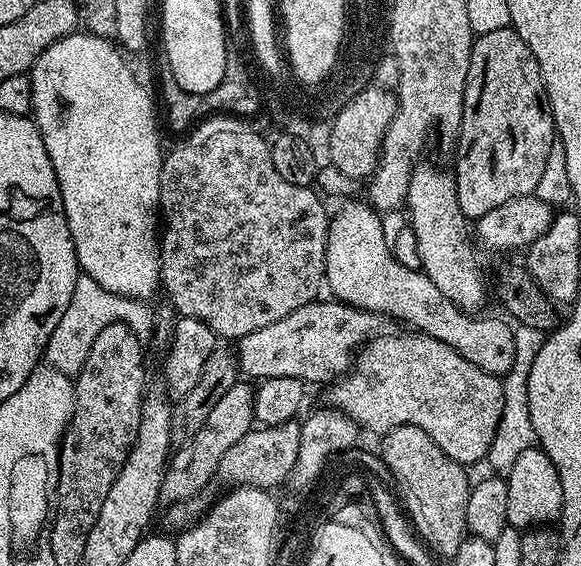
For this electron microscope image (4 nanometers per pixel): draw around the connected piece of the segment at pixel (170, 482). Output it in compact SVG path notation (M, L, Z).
M244 384L232 386L219 399L219 404L211 408L211 413L207 415L203 428L199 428L199 432L195 432L191 440L180 443L172 451L161 485L162 503L186 502L188 498L200 495L201 489L209 481L214 481L217 465L223 460L223 452L227 452L227 448L231 448L242 436L247 436L249 430L254 429L253 395L254 391L248 390Z

